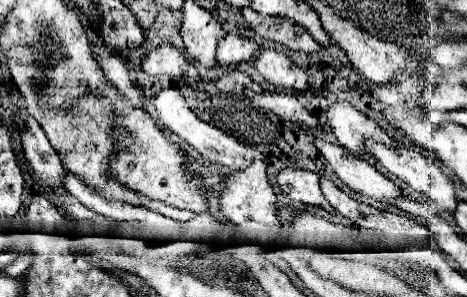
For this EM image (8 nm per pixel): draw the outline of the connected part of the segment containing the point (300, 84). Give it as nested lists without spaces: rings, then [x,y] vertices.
[[[263,48],[259,60],[255,62],[259,74],[275,88],[283,88],[285,92],[309,92],[309,80],[305,70],[297,68],[287,54],[275,48]]]

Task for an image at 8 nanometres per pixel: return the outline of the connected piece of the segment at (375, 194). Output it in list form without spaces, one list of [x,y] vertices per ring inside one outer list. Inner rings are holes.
[[[319,138],[315,144],[317,144],[319,152],[325,156],[325,160],[329,162],[331,170],[337,174],[337,178],[345,186],[349,186],[353,192],[359,192],[385,206],[395,204],[395,200],[399,196],[403,196],[403,192],[397,184],[393,184],[387,176],[383,176],[379,170],[375,170],[375,166],[371,166],[361,156],[353,156],[345,148],[323,142]]]

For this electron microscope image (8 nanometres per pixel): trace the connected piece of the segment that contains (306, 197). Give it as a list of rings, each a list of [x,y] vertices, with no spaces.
[[[283,170],[277,176],[277,184],[283,194],[287,194],[293,202],[305,204],[305,206],[317,206],[327,210],[329,214],[335,214],[335,210],[327,204],[321,188],[319,188],[319,176],[307,170]]]

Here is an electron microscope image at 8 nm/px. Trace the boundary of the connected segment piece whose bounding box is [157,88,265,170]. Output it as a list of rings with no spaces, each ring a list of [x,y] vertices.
[[[167,88],[167,90],[161,90],[157,94],[157,108],[159,108],[159,120],[173,132],[177,134],[179,138],[183,138],[187,144],[191,144],[205,160],[213,162],[213,164],[221,164],[229,170],[245,170],[247,166],[251,166],[253,160],[263,160],[265,162],[265,156],[253,148],[253,146],[247,146],[247,144],[241,144],[237,138],[233,136],[227,136],[225,132],[221,132],[219,128],[215,126],[209,126],[207,122],[199,120],[187,106],[187,100],[181,96],[181,92],[177,88]]]

